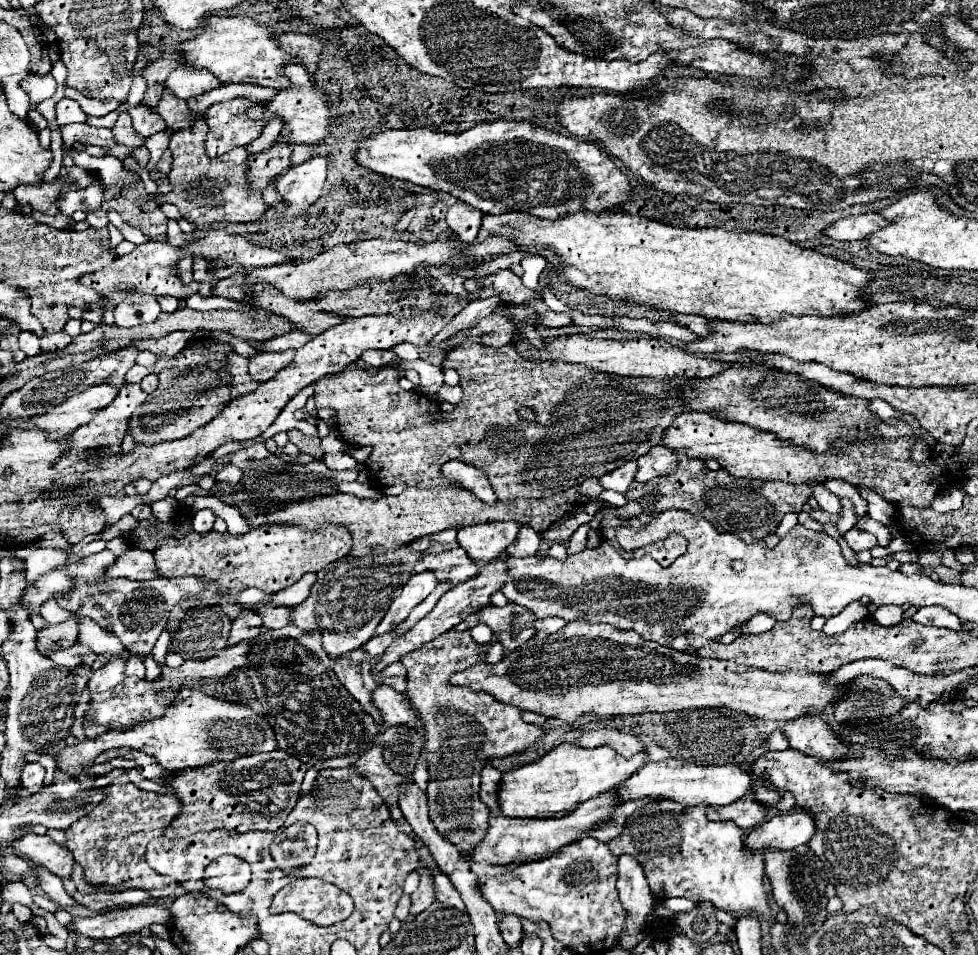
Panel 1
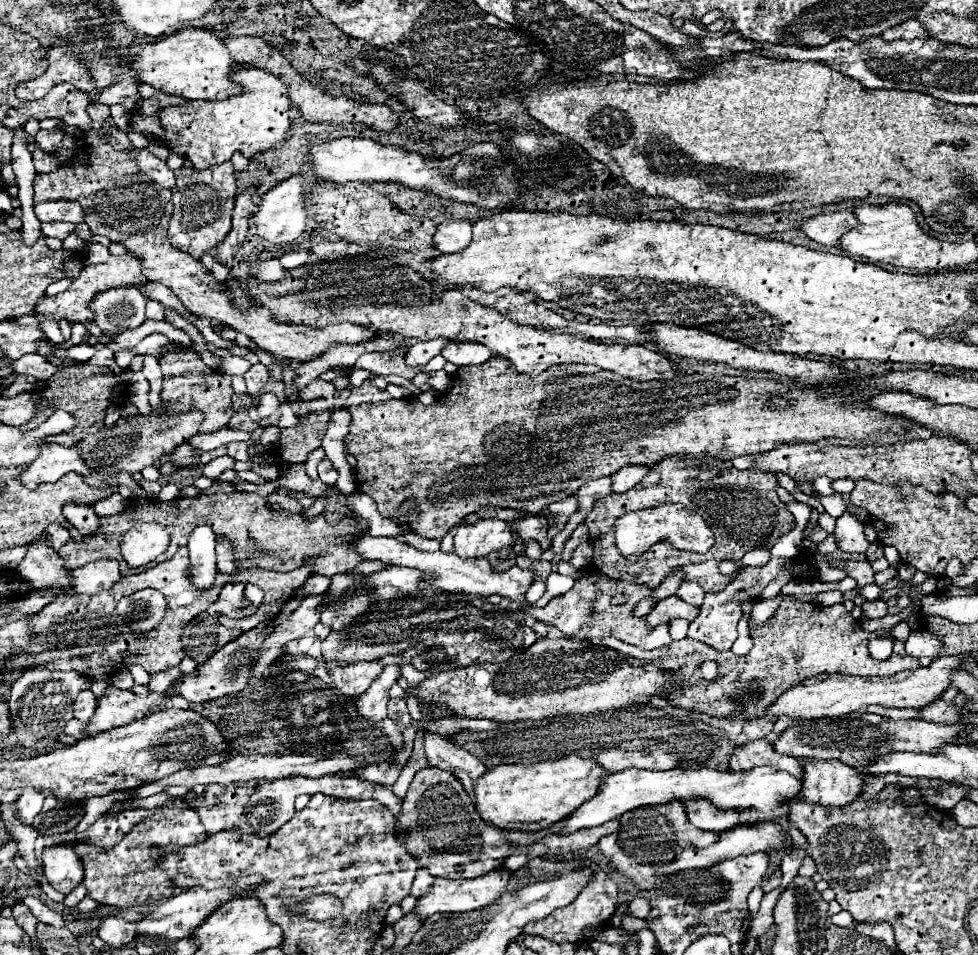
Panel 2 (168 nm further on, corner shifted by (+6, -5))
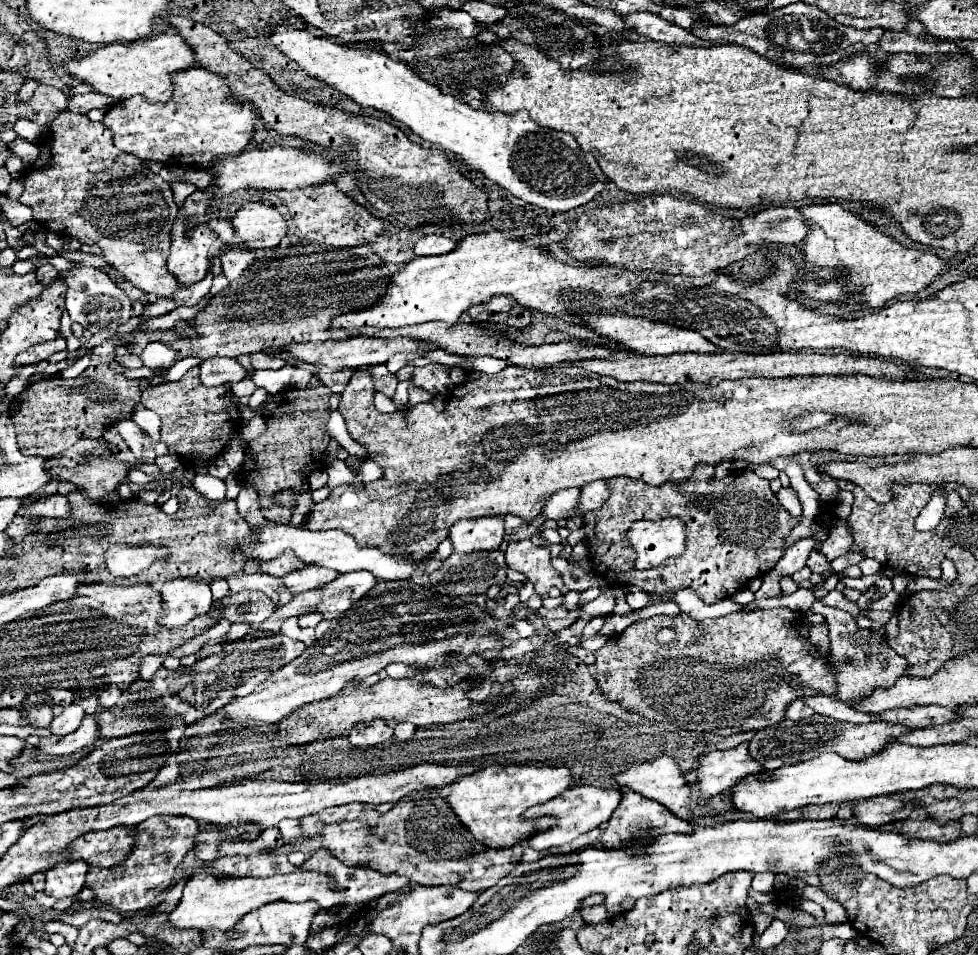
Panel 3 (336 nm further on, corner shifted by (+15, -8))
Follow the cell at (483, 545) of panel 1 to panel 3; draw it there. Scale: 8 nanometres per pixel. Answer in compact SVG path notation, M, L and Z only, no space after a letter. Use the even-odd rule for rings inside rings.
M480 517L470 521L456 521L450 527L448 539L456 553L492 551L504 541L504 519L502 517Z

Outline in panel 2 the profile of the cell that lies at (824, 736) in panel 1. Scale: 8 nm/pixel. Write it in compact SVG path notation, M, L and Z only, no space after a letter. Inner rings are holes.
M839 760L803 764L805 770L805 792L803 800L821 806L847 806L861 792L863 780L853 772L851 766L841 764Z

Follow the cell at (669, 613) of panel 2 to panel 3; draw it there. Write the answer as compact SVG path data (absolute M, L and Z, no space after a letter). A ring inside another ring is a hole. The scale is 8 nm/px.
M788 607L736 611L718 619L704 619L696 623L686 613L676 617L656 615L626 627L622 633L612 635L596 655L596 679L600 691L618 701L628 711L636 711L650 721L666 721L686 731L710 731L714 735L734 735L740 731L758 731L780 723L788 703L798 699L806 689L816 689L822 695L836 691L836 667L832 667L830 653L822 653L810 641L812 623L806 615ZM656 629L676 629L676 639L670 645L656 641ZM696 637L702 637L696 643ZM792 677L796 687L792 687Z

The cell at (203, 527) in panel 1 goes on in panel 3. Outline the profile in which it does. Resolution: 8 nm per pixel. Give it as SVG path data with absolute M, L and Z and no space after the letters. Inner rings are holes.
M170 579L168 583L155 582L153 589L162 593L164 609L160 623L166 627L182 627L200 613L210 611L212 591L202 579Z

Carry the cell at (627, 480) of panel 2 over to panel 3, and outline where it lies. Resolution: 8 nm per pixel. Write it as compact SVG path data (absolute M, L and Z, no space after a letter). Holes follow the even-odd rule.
M592 481L582 489L578 511L582 515L594 511L604 503L604 499L608 499L608 481Z

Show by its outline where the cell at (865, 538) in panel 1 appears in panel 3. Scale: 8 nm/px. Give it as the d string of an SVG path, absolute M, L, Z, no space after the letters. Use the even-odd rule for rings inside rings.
M844 519L830 525L830 535L820 543L820 551L828 557L828 561L852 551L852 531L848 531L848 523Z

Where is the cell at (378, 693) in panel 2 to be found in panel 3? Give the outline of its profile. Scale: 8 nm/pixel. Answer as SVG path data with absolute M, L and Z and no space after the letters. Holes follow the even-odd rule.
M376 719L376 723L358 723L356 727L352 727L352 731L348 731L348 739L356 747L372 747L384 743L390 737L392 729L380 719Z

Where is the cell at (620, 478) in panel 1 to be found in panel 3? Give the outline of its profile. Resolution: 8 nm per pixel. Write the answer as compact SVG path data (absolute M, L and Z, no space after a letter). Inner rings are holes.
M572 487L572 489L564 489L564 491L558 491L554 493L546 505L544 505L544 515L548 519L556 519L556 521L566 521L570 517L576 517L580 513L576 513L576 503L578 503L578 497L580 497L580 489Z

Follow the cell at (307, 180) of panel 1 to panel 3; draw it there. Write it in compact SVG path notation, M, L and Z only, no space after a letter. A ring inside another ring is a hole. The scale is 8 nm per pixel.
M262 201L242 205L236 211L232 225L238 241L248 249L276 247L288 233L288 221L282 217L278 207Z

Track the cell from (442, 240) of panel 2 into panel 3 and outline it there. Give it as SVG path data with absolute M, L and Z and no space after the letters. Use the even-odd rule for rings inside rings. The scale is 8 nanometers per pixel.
M424 235L416 245L414 245L414 253L416 255L442 255L448 253L456 247L454 239L442 237L442 235Z

